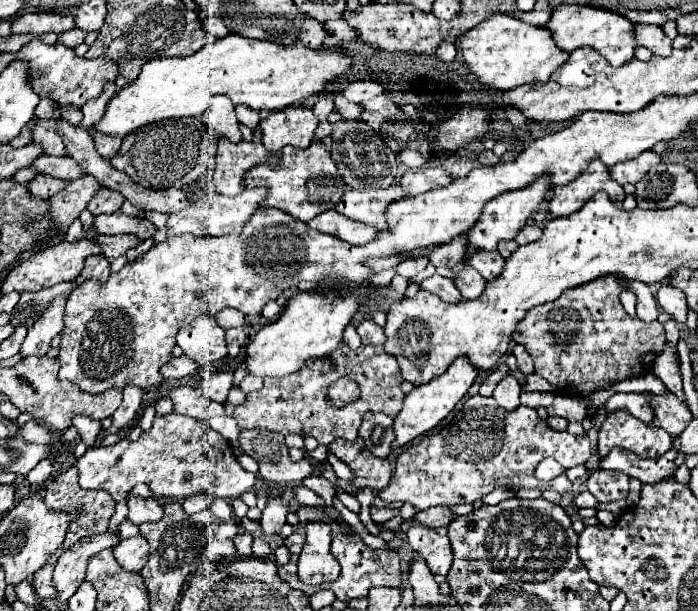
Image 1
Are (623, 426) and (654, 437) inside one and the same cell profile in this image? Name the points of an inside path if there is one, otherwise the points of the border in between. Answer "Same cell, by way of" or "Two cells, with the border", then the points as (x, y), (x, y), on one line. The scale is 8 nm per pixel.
Same cell, by way of (646, 443)

